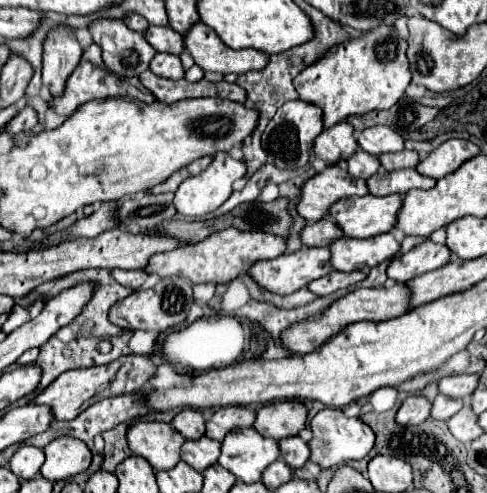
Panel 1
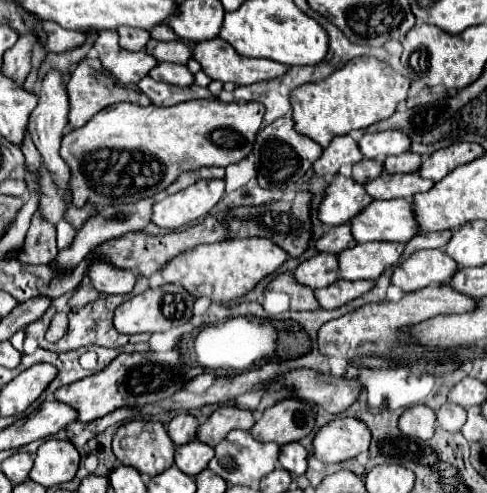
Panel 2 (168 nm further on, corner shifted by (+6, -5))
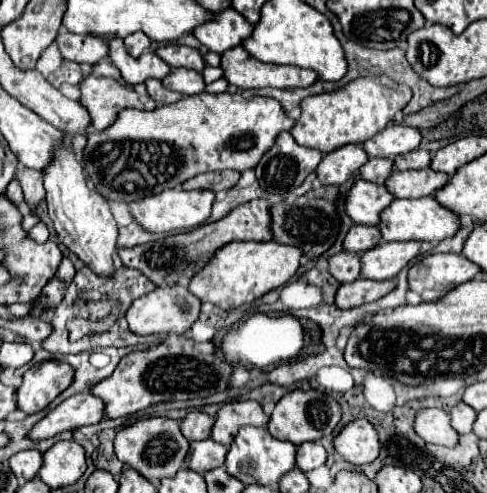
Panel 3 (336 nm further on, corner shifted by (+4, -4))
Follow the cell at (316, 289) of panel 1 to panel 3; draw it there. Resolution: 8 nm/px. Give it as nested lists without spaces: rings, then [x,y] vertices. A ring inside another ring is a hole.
[[[359,278],[351,284],[341,284],[339,286],[339,290],[335,294],[335,306],[355,308],[355,306],[361,306],[365,302],[375,302],[381,296],[385,296],[387,292],[391,292],[391,288],[395,288],[395,280],[375,282],[375,280]]]

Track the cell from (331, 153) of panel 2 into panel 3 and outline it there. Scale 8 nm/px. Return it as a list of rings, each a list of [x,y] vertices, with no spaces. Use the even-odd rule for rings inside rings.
[[[345,144],[343,148],[325,154],[315,172],[321,184],[339,186],[345,180],[349,180],[351,174],[359,170],[365,162],[367,162],[367,152],[363,150],[361,144]]]

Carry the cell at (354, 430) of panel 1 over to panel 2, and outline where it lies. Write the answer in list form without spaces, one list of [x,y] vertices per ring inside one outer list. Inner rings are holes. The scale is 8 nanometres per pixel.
[[[353,417],[335,419],[319,429],[313,441],[315,457],[323,463],[339,463],[367,451],[371,443],[369,427]]]

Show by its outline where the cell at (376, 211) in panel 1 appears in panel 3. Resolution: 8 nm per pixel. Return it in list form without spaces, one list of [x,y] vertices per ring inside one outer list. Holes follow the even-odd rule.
[[[423,196],[417,200],[393,200],[383,212],[377,224],[383,242],[391,240],[423,240],[423,242],[441,242],[453,236],[459,230],[457,214],[441,208],[441,204],[433,196]]]

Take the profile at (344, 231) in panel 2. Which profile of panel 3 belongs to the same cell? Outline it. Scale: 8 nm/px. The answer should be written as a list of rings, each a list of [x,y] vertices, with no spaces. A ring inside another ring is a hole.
[[[355,224],[347,232],[347,238],[343,240],[343,250],[361,254],[361,252],[373,248],[379,242],[381,242],[381,236],[379,236],[377,226],[357,226]]]

